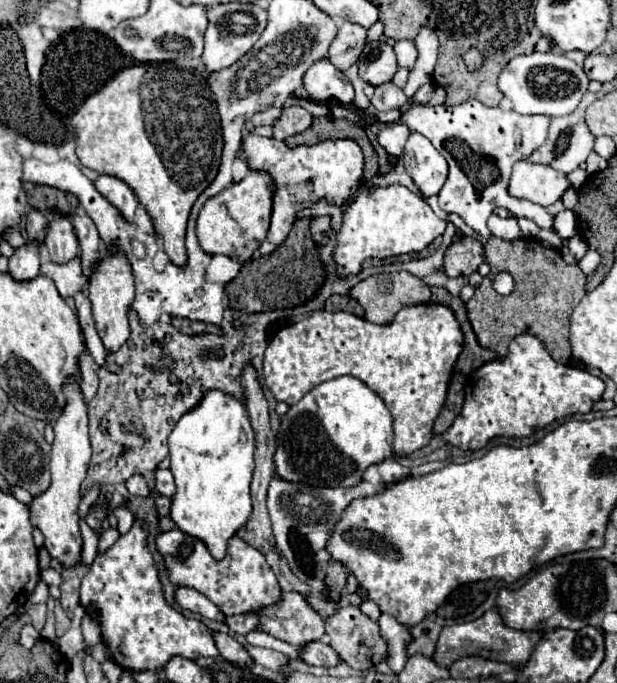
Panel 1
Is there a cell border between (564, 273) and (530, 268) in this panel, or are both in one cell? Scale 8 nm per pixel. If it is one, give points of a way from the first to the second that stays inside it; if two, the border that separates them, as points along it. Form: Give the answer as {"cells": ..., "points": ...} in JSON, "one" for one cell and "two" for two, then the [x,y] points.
{"cells":"one","points":[[547,266]]}

